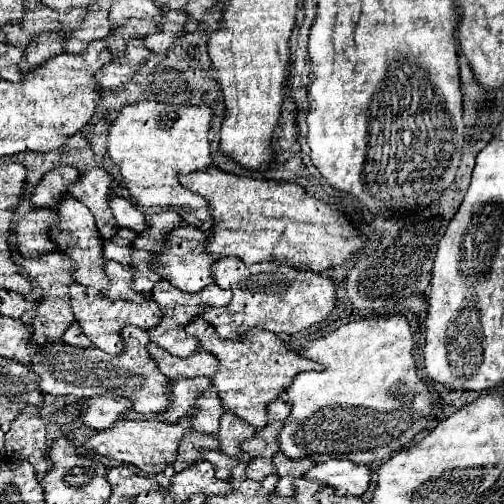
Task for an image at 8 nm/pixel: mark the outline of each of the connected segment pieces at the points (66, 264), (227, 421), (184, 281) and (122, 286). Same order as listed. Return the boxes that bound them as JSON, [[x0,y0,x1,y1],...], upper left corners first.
[[22,252,76,344],[218,412,256,456],[156,226,220,292],[104,260,150,302]]

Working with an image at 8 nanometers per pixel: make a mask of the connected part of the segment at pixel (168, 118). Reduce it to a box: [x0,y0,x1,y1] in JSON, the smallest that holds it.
[108,102,214,208]

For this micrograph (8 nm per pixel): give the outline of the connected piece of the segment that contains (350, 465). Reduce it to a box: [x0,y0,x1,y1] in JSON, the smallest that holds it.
[308,460,372,496]

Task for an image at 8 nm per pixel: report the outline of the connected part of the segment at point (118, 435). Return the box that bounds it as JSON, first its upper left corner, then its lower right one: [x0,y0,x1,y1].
[86,418,192,474]

